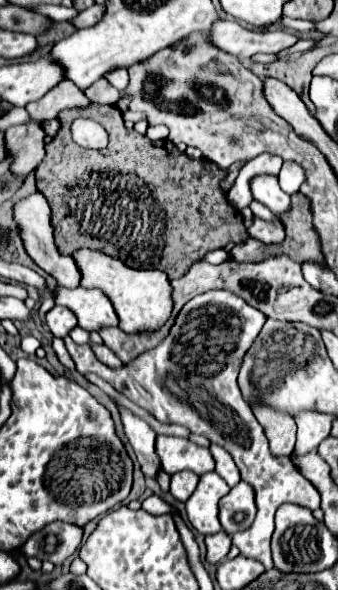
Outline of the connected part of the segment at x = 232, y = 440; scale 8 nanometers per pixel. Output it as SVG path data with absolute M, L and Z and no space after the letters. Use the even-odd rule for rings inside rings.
M210 291L190 299L182 307L170 335L156 347L156 357L154 349L150 349L142 357L134 359L134 363L110 369L96 359L90 345L76 345L70 337L64 337L62 341L66 343L78 373L96 373L158 421L184 425L192 433L218 443L232 455L242 479L254 487L258 507L254 525L232 535L232 543L244 557L256 559L264 563L266 569L272 569L270 535L274 531L276 509L282 503L296 503L314 511L320 507L320 493L304 475L300 475L298 467L294 467L290 459L276 459L270 455L264 429L256 421L252 409L242 401L236 383L242 359L258 337L264 321L266 317L258 309L250 307L240 297L234 297L234 293ZM202 387L208 395L198 395L198 389L202 393Z

